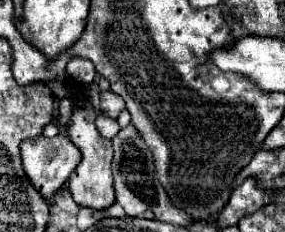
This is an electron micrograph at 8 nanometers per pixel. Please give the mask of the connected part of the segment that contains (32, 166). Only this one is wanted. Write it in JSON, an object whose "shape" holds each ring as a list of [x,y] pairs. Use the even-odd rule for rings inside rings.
{"shape":[[[60,133],[52,139],[44,137],[44,135],[34,137],[34,139],[26,139],[20,143],[20,155],[22,155],[22,167],[24,167],[30,183],[36,187],[36,191],[44,199],[52,199],[52,195],[68,181],[70,173],[76,169],[76,165],[82,159],[78,147],[64,133]]]}

